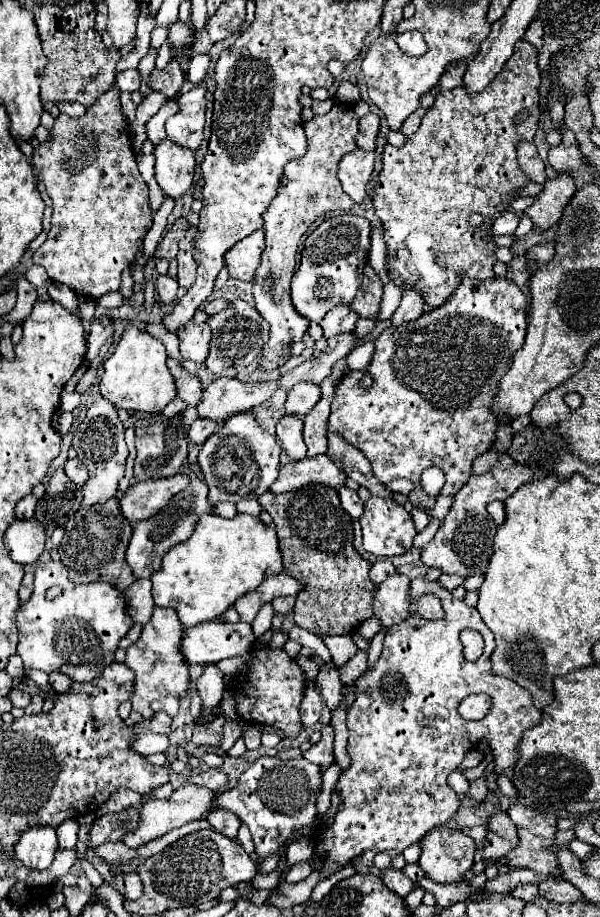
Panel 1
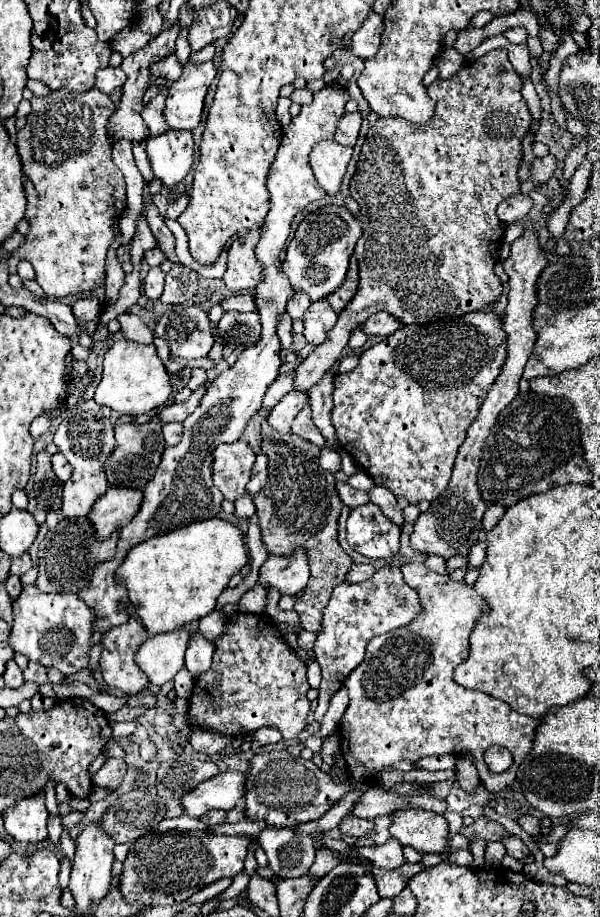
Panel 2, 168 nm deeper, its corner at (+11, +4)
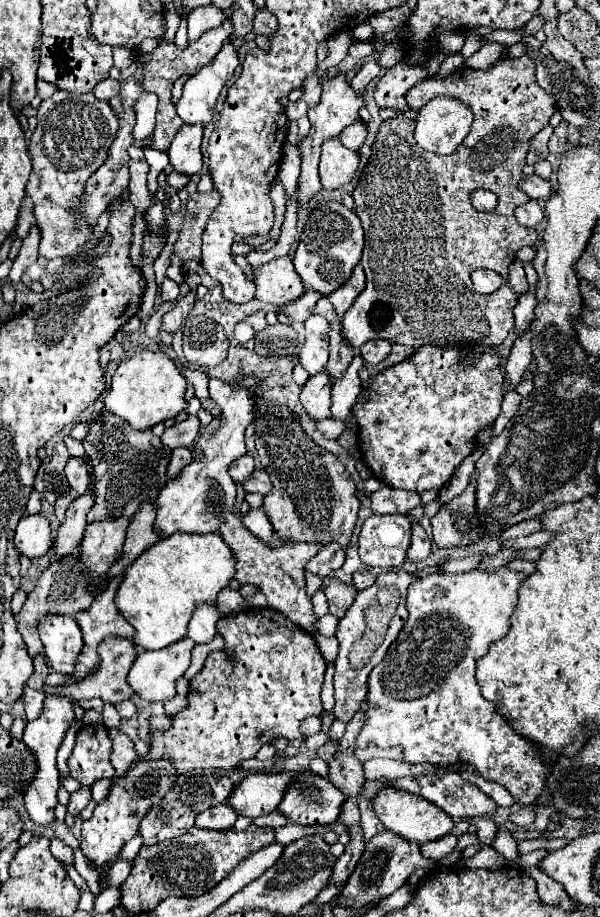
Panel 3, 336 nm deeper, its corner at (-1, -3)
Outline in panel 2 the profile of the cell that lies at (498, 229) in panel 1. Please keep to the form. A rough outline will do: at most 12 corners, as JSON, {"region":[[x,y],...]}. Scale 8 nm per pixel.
{"region":[[514,195],[498,205],[498,219],[506,225],[526,217],[532,199]]}

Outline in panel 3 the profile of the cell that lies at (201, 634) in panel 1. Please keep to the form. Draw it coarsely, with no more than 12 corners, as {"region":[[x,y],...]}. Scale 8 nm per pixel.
{"region":[[192,638],[138,650],[128,684],[146,702],[176,696]]}

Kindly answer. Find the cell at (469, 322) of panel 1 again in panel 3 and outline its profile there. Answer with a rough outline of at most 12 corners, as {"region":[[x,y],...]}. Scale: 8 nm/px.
{"region":[[420,348],[354,404],[372,474],[448,484],[500,414],[494,348]]}

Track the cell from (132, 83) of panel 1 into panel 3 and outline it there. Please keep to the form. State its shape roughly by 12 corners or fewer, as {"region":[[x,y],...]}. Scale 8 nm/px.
{"region":[[106,78],[92,88],[98,100],[108,100],[120,90],[120,82]]}

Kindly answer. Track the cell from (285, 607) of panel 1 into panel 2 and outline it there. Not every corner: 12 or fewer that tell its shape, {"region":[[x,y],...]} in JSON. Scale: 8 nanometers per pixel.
{"region":[[254,585],[238,603],[244,613],[262,613],[268,591]]}

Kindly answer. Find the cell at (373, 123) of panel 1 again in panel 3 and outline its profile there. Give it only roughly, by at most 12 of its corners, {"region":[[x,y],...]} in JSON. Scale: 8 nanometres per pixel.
{"region":[[362,120],[350,124],[338,138],[346,148],[358,152],[368,134]]}

